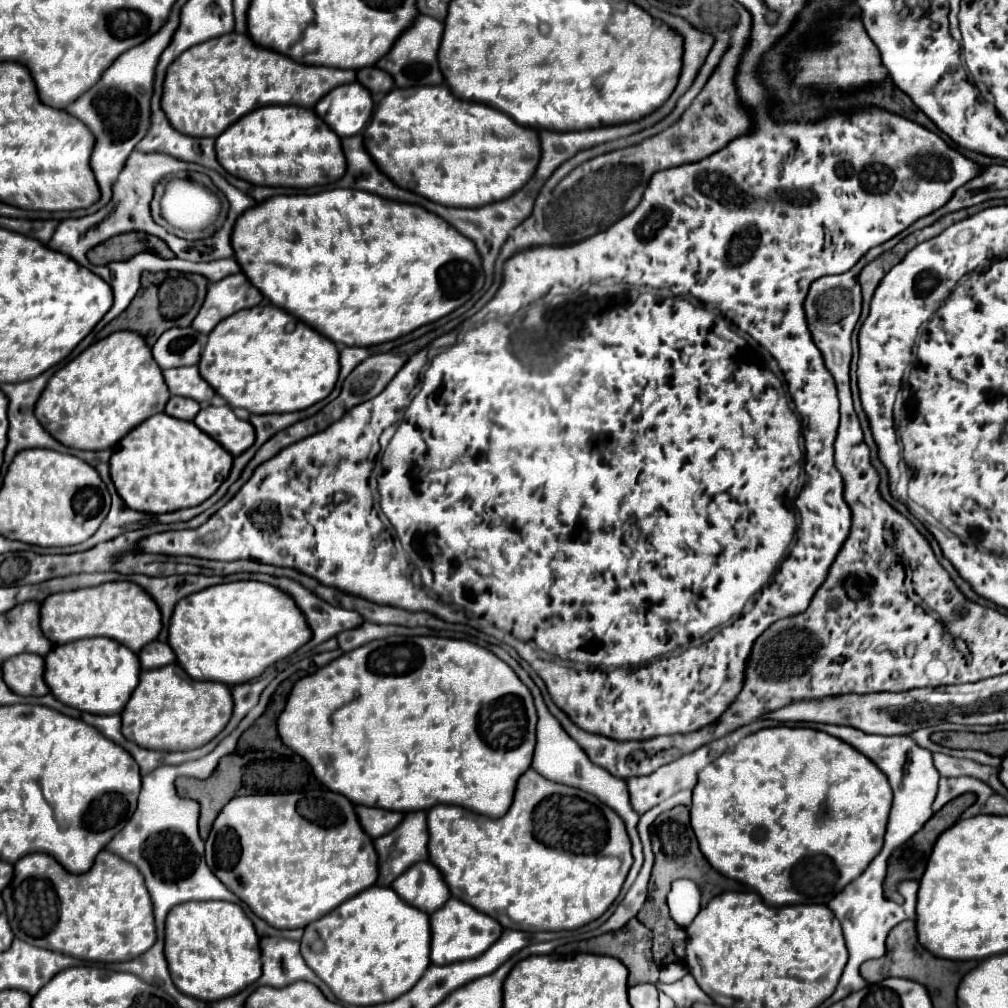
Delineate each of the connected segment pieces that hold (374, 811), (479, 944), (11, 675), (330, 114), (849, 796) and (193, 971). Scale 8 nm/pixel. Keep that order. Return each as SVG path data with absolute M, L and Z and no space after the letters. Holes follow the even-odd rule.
M358 807L358 817L364 831L376 839L394 831L394 827L402 821L402 813L398 811L382 811L378 807Z
M456 897L448 899L446 907L438 909L434 915L430 915L430 925L432 925L430 959L432 959L432 963L438 963L438 965L476 959L478 955L482 955L482 951L486 951L486 947L492 947L504 931L496 919L470 907L468 903L462 903Z
M16 655L4 665L4 681L18 695L46 695L50 687L44 681L44 657Z
M354 81L336 87L334 91L330 91L330 95L324 95L322 103L318 103L314 111L318 111L318 115L322 115L326 123L330 123L336 135L340 133L340 137L350 137L366 129L374 113L374 101L370 91Z
M778 725L744 737L700 771L692 795L690 823L702 853L718 873L748 885L768 905L778 907L828 903L862 875L884 845L890 807L888 777L866 755L824 731ZM822 803L828 803L826 815L818 815ZM758 831L762 831L762 837L756 837Z
M188 901L166 917L166 959L178 991L202 1001L220 1001L244 991L262 975L256 929L240 905L230 901Z

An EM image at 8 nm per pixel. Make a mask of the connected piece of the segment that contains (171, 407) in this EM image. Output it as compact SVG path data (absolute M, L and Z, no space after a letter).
M172 397L164 409L164 413L168 413L170 417L176 417L176 419L186 419L186 421L192 421L194 415L198 415L198 411L202 409L202 405L194 399L188 399L188 397Z

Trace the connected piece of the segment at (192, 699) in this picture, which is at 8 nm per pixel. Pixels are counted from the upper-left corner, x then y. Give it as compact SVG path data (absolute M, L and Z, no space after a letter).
M178 663L142 671L140 685L122 711L126 739L158 751L188 751L212 741L232 717L232 695L226 683L194 681Z

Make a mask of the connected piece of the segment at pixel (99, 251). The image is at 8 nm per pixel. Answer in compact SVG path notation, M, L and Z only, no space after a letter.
M134 231L134 233L122 233L118 237L112 237L108 241L104 241L102 245L94 247L88 251L88 259L94 265L106 265L110 261L122 261L122 259L130 259L132 255L140 253L140 251L156 251L156 253L166 253L166 257L174 257L174 253L170 251L168 245L158 243L160 239Z

